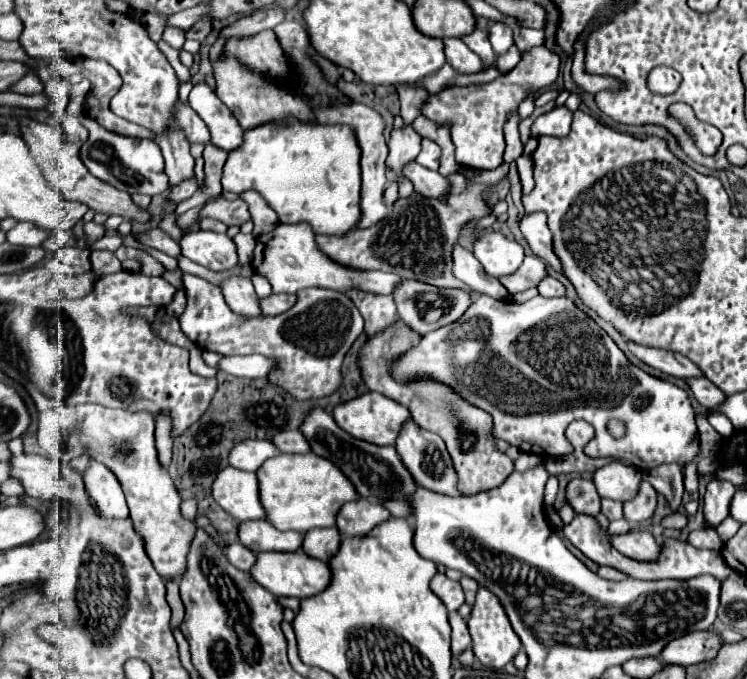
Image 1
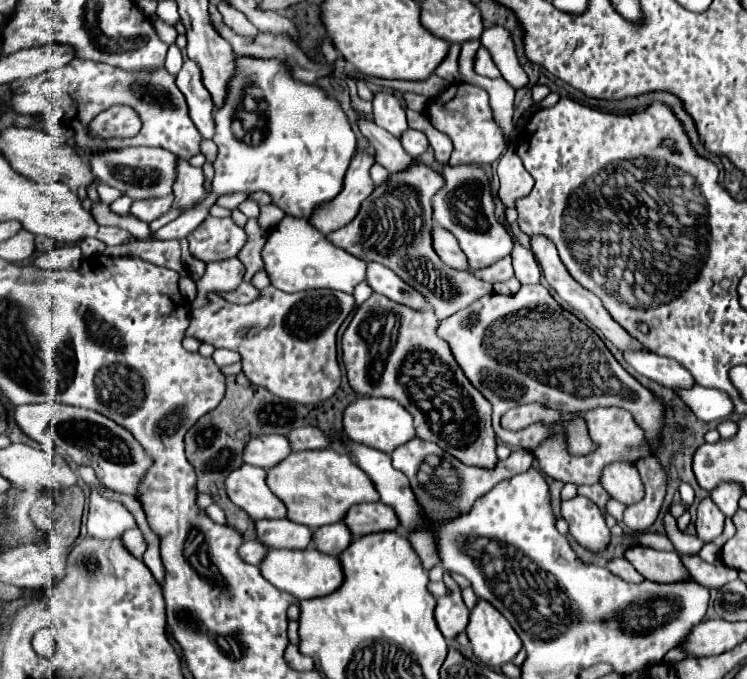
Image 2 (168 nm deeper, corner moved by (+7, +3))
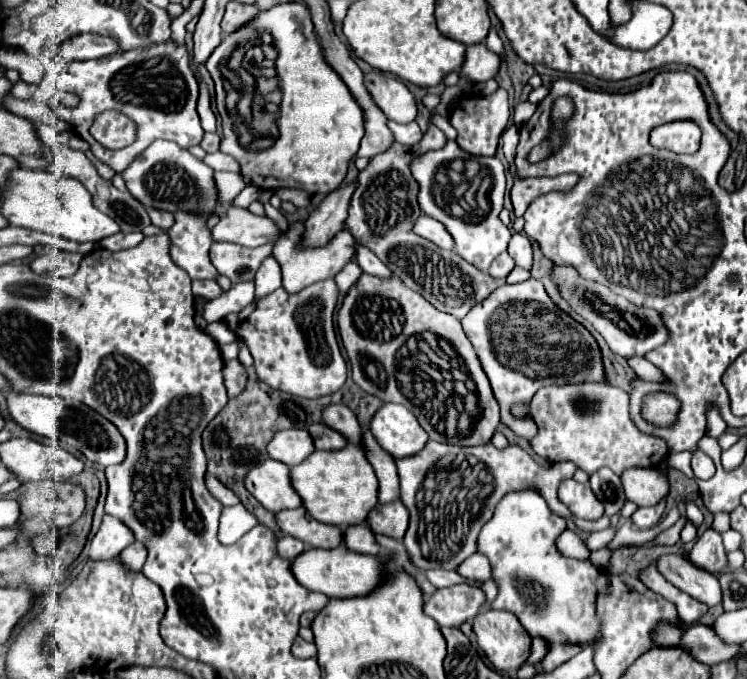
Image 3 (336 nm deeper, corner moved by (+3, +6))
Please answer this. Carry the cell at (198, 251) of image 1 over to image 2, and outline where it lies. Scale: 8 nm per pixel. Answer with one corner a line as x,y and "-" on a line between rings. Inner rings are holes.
207,216
189,236
189,250
203,262
237,256
247,242
245,228
237,226
233,218

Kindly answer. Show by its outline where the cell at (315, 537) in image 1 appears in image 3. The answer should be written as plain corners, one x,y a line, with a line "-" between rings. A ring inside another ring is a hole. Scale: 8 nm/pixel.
363,523
359,525
349,525
343,531
343,545
355,553
363,553
363,555
377,555
379,553
379,545
371,533
371,529

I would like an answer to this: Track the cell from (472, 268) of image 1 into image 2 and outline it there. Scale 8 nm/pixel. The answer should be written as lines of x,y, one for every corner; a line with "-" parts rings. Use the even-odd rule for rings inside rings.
437,224
433,226
433,248
447,266
457,270
469,270
465,254
461,252
455,236
451,236
451,232
445,232
445,228

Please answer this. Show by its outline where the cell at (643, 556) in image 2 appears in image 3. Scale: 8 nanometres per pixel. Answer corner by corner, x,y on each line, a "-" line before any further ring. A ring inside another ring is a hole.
661,555
657,557
655,565
657,571
683,593
689,593
691,597
707,603
709,607
721,603
719,581
711,573
695,567
683,555

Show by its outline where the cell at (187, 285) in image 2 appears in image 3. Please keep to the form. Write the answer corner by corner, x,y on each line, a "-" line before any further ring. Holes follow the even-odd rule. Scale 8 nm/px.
203,279
203,281
193,281
193,295
201,295
205,299
215,299
221,297
225,291
219,287
219,283
215,279

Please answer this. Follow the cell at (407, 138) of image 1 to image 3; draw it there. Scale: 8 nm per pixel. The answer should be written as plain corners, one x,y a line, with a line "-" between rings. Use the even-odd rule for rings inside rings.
371,71
365,75
365,85
387,119
395,123
409,123
415,119
417,103
401,79
381,71

